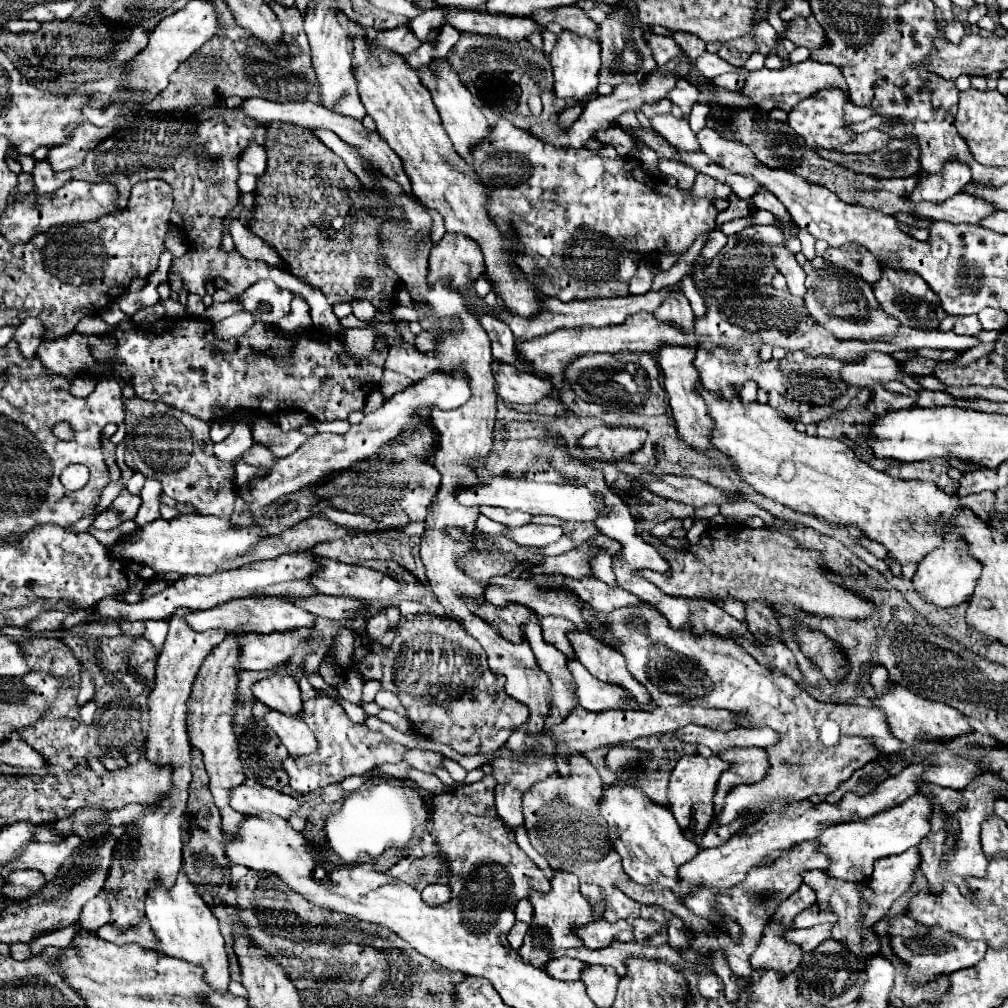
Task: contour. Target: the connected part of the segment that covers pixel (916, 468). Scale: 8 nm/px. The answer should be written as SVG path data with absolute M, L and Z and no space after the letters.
M934 458L934 460L924 460L924 462L910 462L910 464L902 464L902 466L888 466L888 470L884 470L886 474L894 476L894 478L916 478L916 480L932 480L936 482L946 494L956 494L956 482L946 474L950 468L950 464L944 458Z

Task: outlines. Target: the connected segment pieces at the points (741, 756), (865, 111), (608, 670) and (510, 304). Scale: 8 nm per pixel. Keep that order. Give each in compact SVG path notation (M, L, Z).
M732 748L718 754L722 760L730 764L730 768L720 776L716 794L714 794L714 810L716 814L722 810L726 794L738 786L738 784L752 784L762 780L762 776L768 772L768 756L762 748Z
M848 102L844 108L844 118L847 122L861 122L872 116L872 109L863 106L856 106Z
M578 630L568 632L568 640L574 648L576 658L584 664L584 668L592 676L626 688L638 702L652 702L648 690L630 676L626 662L622 660L622 654L618 650L614 650L608 644L600 642L598 638L594 638L586 632L578 632Z
M354 36L352 60L352 74L356 78L358 94L366 108L366 114L376 122L376 132L382 136L382 140L400 156L404 172L412 180L414 196L422 204L426 204L426 208L442 214L446 232L460 232L472 240L478 240L486 260L486 274L490 276L504 306L518 316L534 316L534 312L538 312L542 294L530 280L526 280L524 274L520 274L518 278L512 276L510 262L514 262L514 256L510 256L510 252L502 248L502 234L486 212L484 184L480 184L474 172L462 174L448 164L460 162L460 156L450 144L450 138L442 128L438 110L434 108L430 92L420 82L418 72L412 70L400 54L380 46L376 48L364 36Z

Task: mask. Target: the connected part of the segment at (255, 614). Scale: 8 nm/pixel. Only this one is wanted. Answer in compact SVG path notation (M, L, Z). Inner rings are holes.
M252 596L252 598L236 598L218 604L216 608L208 608L202 612L190 612L184 616L186 624L196 630L212 630L212 628L224 628L228 634L230 632L286 632L294 628L312 628L314 626L314 616L310 612L304 612L302 608L294 606L288 598L276 598L276 596Z

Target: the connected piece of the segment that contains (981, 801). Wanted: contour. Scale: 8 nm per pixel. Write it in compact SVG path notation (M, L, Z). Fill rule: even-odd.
M992 774L974 778L962 790L942 788L928 782L918 784L920 794L936 798L934 810L930 814L930 834L918 846L920 868L928 878L932 890L940 890L940 882L944 880L954 880L960 892L968 892L966 878L968 876L982 878L986 874L988 860L980 846L980 822L986 820L986 816L994 810L994 800L1000 798L1000 794L996 792L998 786L1004 786L1004 784L998 776L992 776Z

